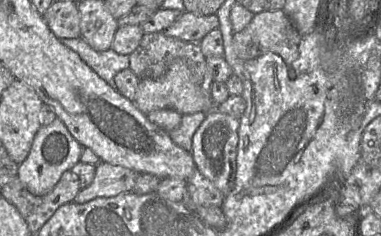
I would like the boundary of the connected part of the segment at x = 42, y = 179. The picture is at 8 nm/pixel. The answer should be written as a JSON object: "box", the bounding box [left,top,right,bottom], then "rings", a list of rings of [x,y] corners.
{"box":[17,117,82,196],"rings":[[[57,117],[50,125],[38,130],[27,158],[18,167],[17,178],[31,194],[44,196],[53,190],[65,171],[80,161],[82,148]]]}

